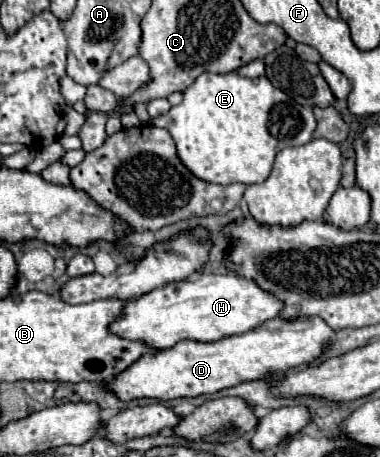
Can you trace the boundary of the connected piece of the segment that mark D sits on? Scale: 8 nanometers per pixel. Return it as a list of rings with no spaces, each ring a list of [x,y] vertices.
[[[273,318],[245,334],[221,338],[215,342],[183,340],[169,350],[147,352],[129,368],[125,368],[125,372],[107,380],[105,388],[109,388],[109,392],[121,402],[137,398],[175,400],[183,396],[215,394],[223,388],[231,388],[247,380],[259,380],[273,372],[283,374],[291,368],[313,362],[333,334],[335,332],[321,318]]]

